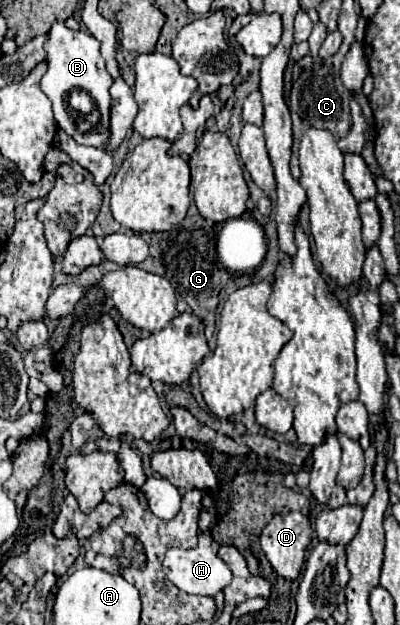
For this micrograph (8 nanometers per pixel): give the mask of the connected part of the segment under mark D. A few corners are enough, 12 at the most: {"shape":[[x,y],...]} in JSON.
{"shape":[[297,511],[275,515],[261,533],[269,563],[299,575],[311,523]]}

